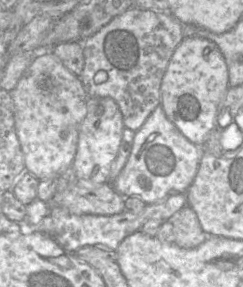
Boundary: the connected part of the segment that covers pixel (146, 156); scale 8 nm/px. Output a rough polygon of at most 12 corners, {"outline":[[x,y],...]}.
{"outline":[[161,105],[110,183],[146,204],[186,193],[202,148]]}

